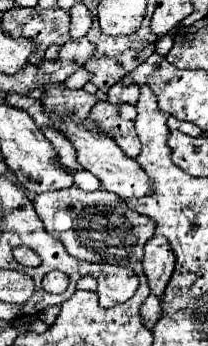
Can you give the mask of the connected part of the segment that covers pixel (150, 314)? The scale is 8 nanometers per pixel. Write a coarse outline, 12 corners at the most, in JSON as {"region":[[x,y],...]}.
{"region":[[150,294],[140,308],[142,322],[152,328],[162,314],[160,298]]}

